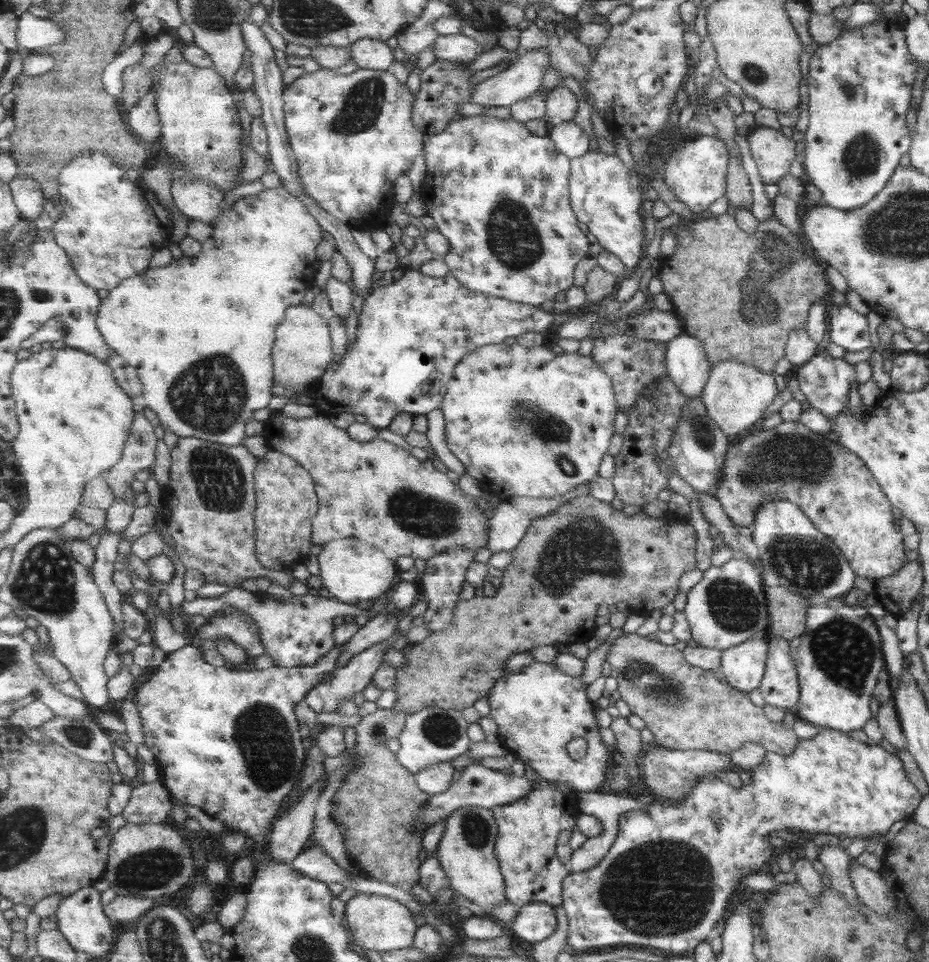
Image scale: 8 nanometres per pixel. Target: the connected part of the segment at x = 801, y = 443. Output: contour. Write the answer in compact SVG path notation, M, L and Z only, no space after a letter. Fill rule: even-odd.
M782 420L775 428L747 434L727 448L722 464L722 476L715 484L712 496L719 501L723 512L735 527L751 527L758 506L767 501L792 502L821 534L835 543L855 576L880 579L895 574L906 563L899 516L863 461L838 442L829 441L823 435L805 428L801 422ZM783 478L791 478L797 484L789 482L789 490L785 490L786 481Z

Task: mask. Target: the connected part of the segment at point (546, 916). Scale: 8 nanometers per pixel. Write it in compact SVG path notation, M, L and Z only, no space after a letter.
M529 903L517 909L515 920L509 925L510 932L530 943L538 943L549 938L555 931L561 931L556 908L547 903Z

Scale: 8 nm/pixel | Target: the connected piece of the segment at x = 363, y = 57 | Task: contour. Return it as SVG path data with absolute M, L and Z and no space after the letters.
M359 39L349 48L352 59L359 68L387 71L393 64L393 49L377 39Z

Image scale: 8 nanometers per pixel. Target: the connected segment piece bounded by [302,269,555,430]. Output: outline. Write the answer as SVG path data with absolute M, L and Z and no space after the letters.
M403 269L404 275L395 282L384 281L379 283L379 286L373 290L370 297L363 302L362 310L358 318L358 328L356 332L356 342L346 348L346 353L340 363L331 363L326 370L323 378L311 382L309 386L305 387L303 394L313 399L313 405L317 408L318 413L327 416L335 414L348 413L361 413L366 422L371 426L380 429L389 428L390 424L394 421L395 416L402 412L410 412L412 415L425 415L431 410L437 410L442 405L444 396L447 394L447 385L454 376L454 372L459 363L461 363L471 353L477 351L480 347L485 347L491 344L502 344L505 338L518 337L526 332L543 332L549 328L555 318L553 314L543 310L539 306L533 304L525 304L515 300L507 300L497 298L495 296L487 296L485 293L476 292L467 288L461 281L456 280L452 275L443 278L433 278L427 276L423 272L415 272L415 270Z

